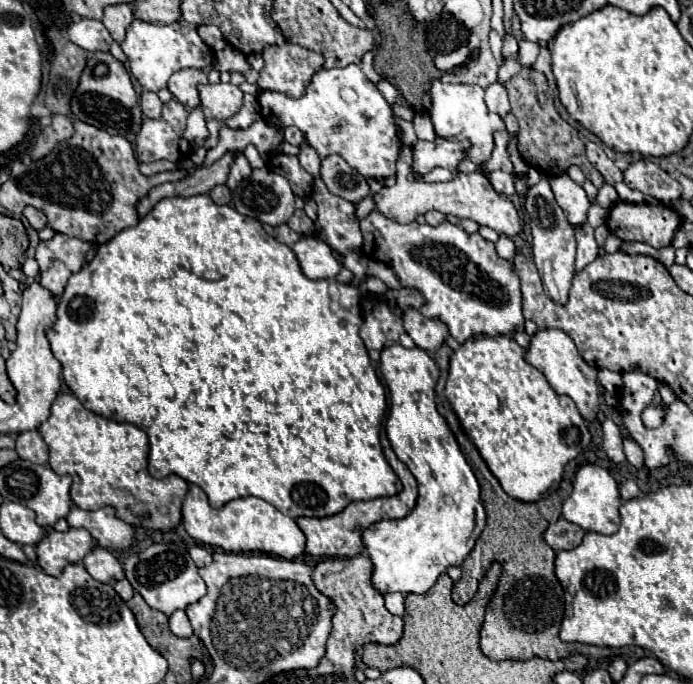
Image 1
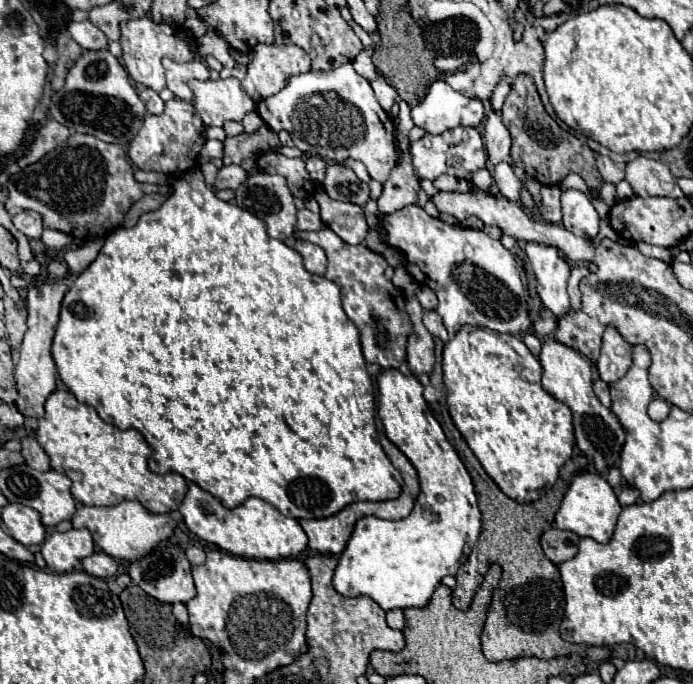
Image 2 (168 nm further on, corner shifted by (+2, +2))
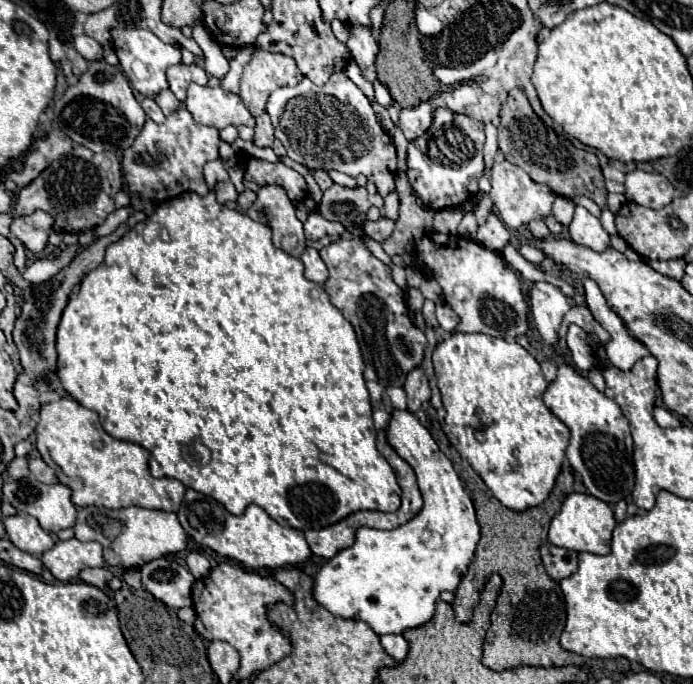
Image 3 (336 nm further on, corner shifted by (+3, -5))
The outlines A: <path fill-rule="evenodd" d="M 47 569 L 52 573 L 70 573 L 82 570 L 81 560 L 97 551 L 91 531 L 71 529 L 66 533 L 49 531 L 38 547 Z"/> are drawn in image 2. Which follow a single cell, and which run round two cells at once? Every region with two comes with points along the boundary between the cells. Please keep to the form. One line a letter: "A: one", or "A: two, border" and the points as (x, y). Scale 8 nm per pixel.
A: one

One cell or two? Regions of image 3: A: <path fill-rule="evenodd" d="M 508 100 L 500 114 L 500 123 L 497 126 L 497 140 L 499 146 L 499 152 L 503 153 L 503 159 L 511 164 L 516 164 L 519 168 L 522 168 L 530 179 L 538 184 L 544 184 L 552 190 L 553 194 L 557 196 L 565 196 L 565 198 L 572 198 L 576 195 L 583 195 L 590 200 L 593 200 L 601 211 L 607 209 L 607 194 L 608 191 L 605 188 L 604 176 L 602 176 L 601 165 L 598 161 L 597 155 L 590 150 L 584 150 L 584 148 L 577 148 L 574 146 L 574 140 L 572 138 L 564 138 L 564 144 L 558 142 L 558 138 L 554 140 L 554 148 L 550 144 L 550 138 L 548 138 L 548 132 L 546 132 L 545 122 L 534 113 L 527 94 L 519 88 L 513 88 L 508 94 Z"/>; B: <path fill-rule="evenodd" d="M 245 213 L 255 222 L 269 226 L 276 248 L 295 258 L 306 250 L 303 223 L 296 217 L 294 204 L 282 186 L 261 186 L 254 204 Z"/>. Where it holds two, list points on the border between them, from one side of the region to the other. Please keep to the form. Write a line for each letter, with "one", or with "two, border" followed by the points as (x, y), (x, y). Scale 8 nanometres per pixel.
A: one
B: one

